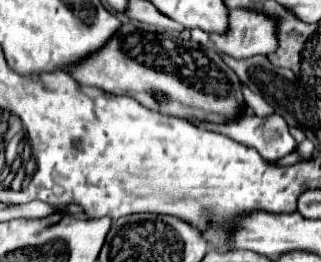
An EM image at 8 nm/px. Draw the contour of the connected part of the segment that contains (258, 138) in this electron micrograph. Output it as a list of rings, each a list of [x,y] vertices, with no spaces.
[[[277,113],[267,115],[267,117],[243,115],[243,117],[235,119],[233,123],[225,123],[225,125],[199,123],[193,119],[191,119],[191,123],[201,125],[211,131],[219,131],[219,133],[235,139],[241,145],[253,147],[259,151],[259,155],[263,159],[269,159],[269,161],[277,161],[297,149],[297,141],[291,137],[285,119]]]

